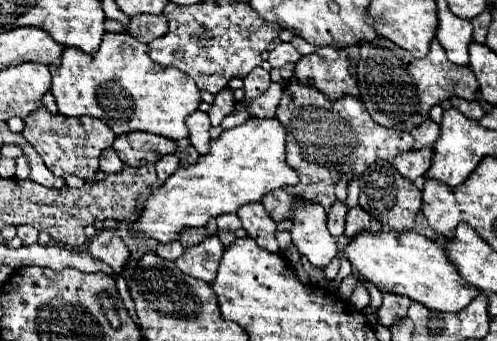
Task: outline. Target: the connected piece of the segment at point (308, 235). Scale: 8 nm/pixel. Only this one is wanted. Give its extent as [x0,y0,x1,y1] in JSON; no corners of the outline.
[291,204,337,268]

